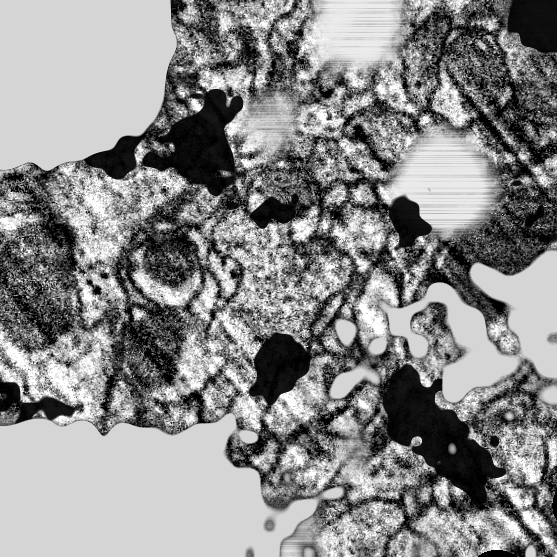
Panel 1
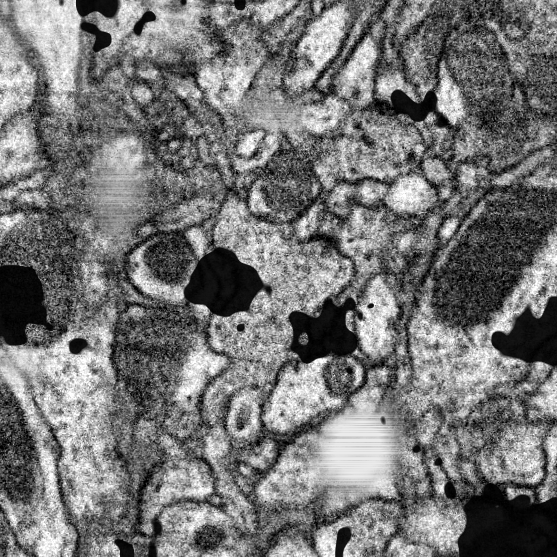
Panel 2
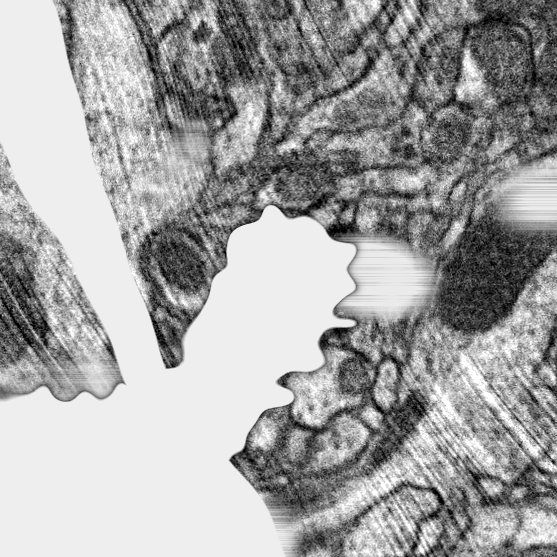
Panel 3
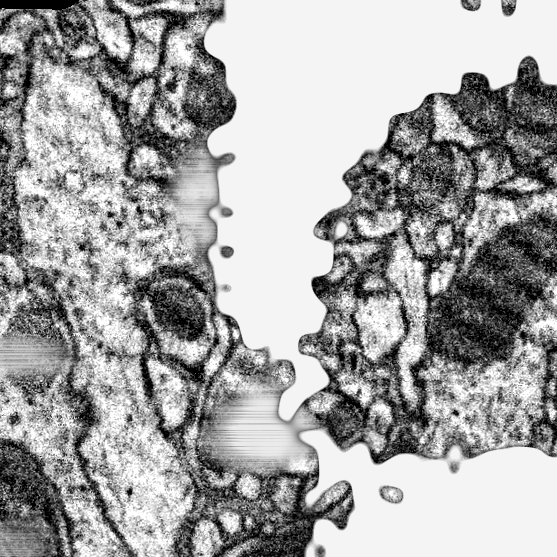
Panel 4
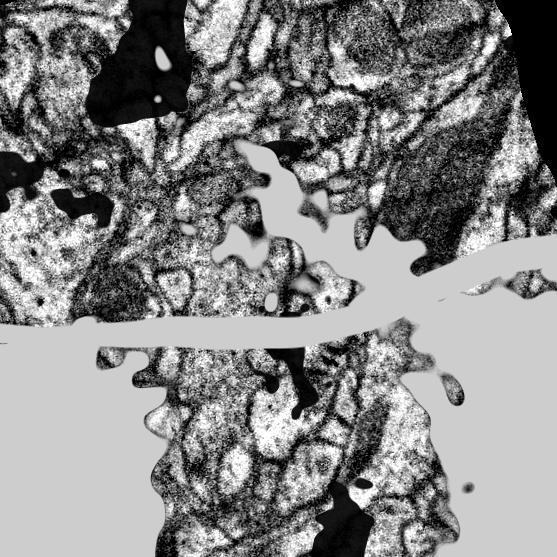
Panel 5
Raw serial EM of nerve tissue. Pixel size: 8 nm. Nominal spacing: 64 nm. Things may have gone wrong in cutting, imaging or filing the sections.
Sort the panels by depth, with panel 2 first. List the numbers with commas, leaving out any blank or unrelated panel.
2, 1, 5, 3, 4

